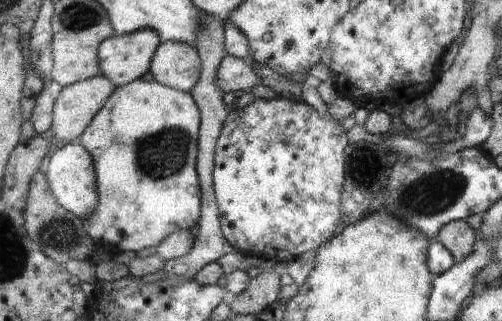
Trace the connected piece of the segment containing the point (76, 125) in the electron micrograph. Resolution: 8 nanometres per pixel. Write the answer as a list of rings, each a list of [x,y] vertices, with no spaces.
[[[103,75],[62,87],[62,92],[54,104],[54,123],[51,124],[48,133],[52,135],[56,144],[62,146],[71,142],[71,140],[75,140],[77,136],[83,135],[86,128],[93,122],[95,115],[105,106],[107,99],[114,94],[115,88],[117,86]]]

